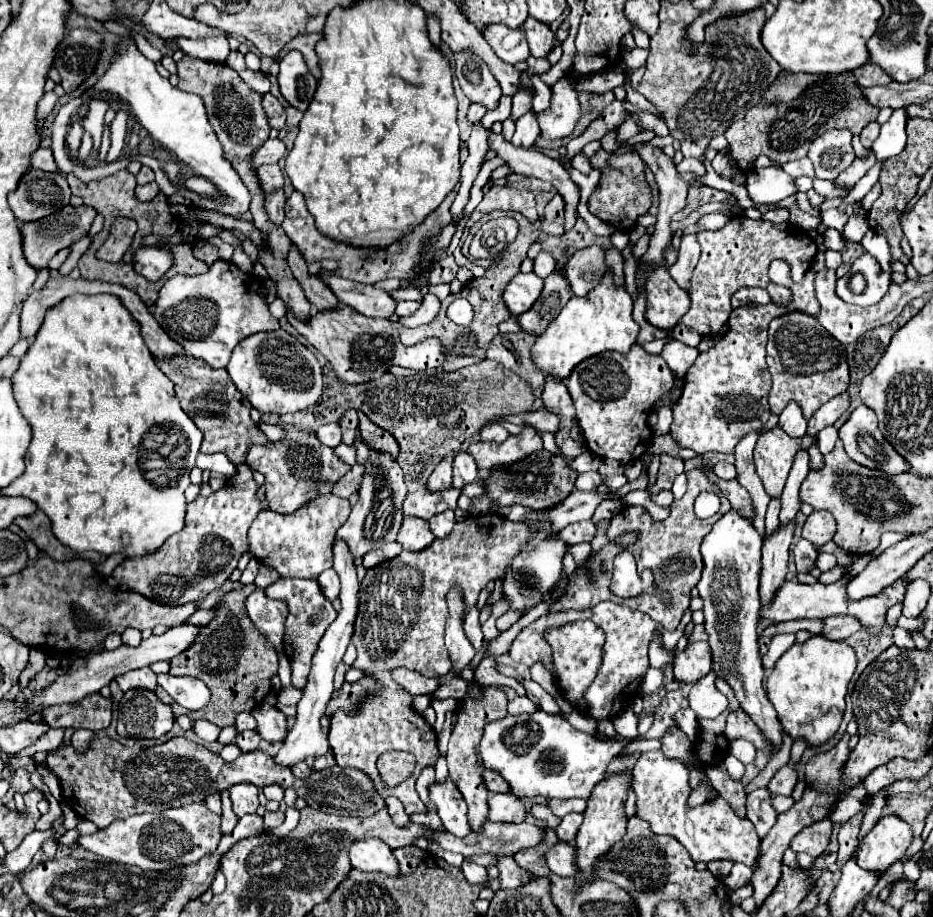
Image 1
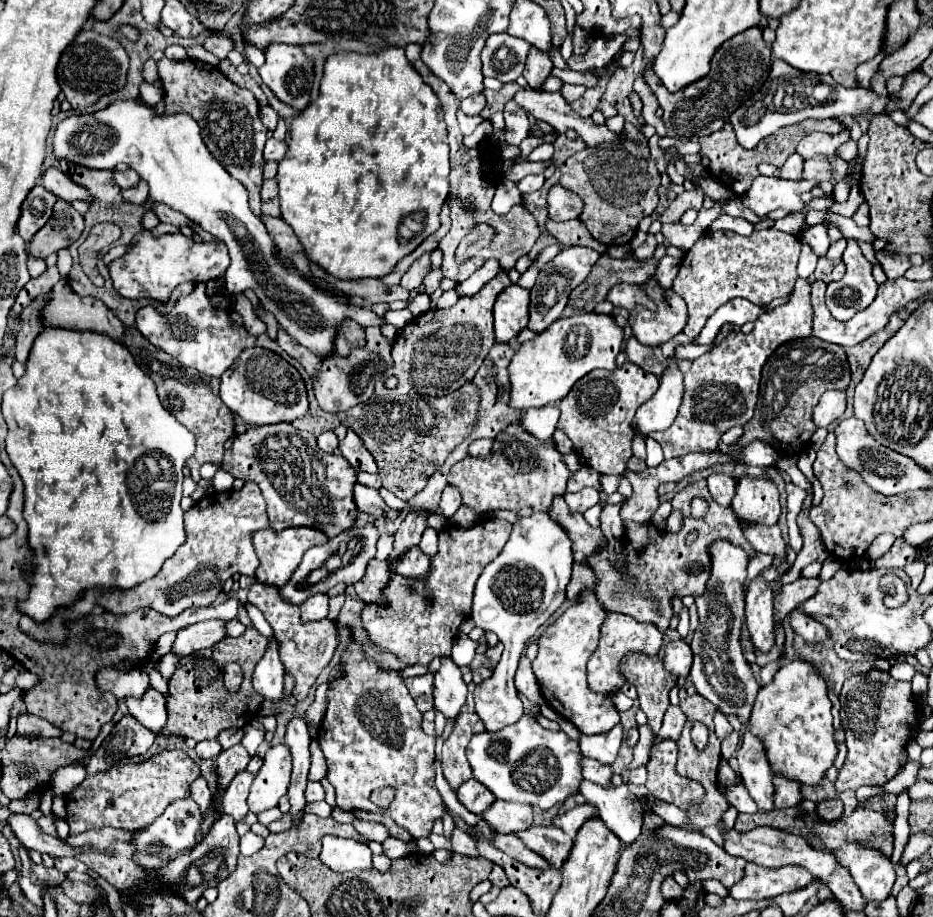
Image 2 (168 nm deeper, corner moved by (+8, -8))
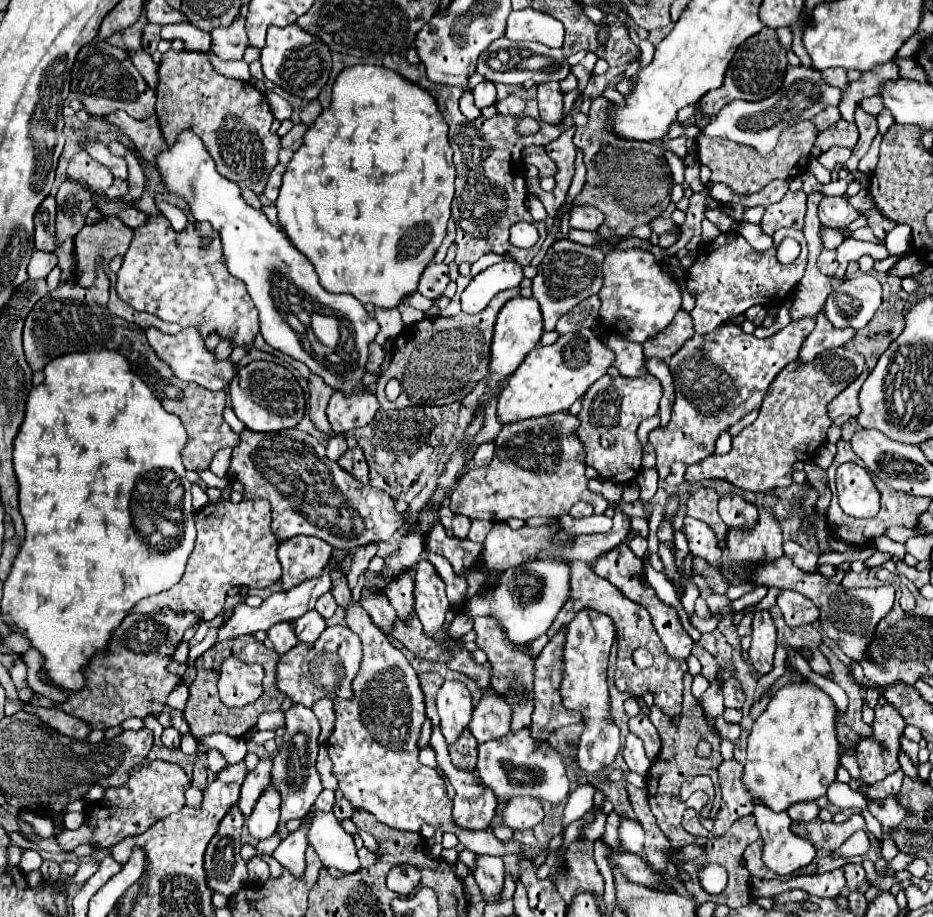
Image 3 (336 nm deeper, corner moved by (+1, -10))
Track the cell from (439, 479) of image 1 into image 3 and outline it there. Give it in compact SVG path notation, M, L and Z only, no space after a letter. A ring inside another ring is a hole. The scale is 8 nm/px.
M402 573L400 577L396 577L390 585L390 589L386 591L386 597L390 601L390 605L396 611L396 617L406 623L410 613L414 611L414 581L412 581L414 573Z

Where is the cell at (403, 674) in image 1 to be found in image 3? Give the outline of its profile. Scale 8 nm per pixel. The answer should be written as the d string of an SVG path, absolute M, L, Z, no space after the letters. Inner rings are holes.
M420 673L420 685L426 697L426 717L432 721L432 727L440 723L440 717L436 713L436 693L442 687L444 679L438 673Z

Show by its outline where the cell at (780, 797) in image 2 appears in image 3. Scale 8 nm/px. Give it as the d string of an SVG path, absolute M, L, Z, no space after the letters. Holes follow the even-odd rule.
M810 801L810 803L794 803L794 805L788 809L790 819L792 819L792 821L798 821L798 823L802 823L802 821L812 821L812 819L818 817L818 813L820 813L820 807L818 807L814 801Z

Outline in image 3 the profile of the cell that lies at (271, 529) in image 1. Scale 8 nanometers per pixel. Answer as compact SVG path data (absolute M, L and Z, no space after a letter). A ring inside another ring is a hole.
M298 535L286 539L278 547L278 559L282 563L282 589L292 589L306 579L320 577L328 565L332 545L318 537Z

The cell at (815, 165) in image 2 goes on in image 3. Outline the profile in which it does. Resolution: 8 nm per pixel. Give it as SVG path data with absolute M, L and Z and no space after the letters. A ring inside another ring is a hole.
M858 107L856 113L854 113L854 121L856 121L856 125L860 127L860 141L858 141L858 145L854 147L852 157L850 157L848 163L846 163L848 171L856 171L856 169L858 169L858 161L866 155L866 151L868 151L870 145L872 145L872 139L874 139L876 133L878 133L878 129L876 129L876 119L870 117L868 113L864 113L860 107Z

